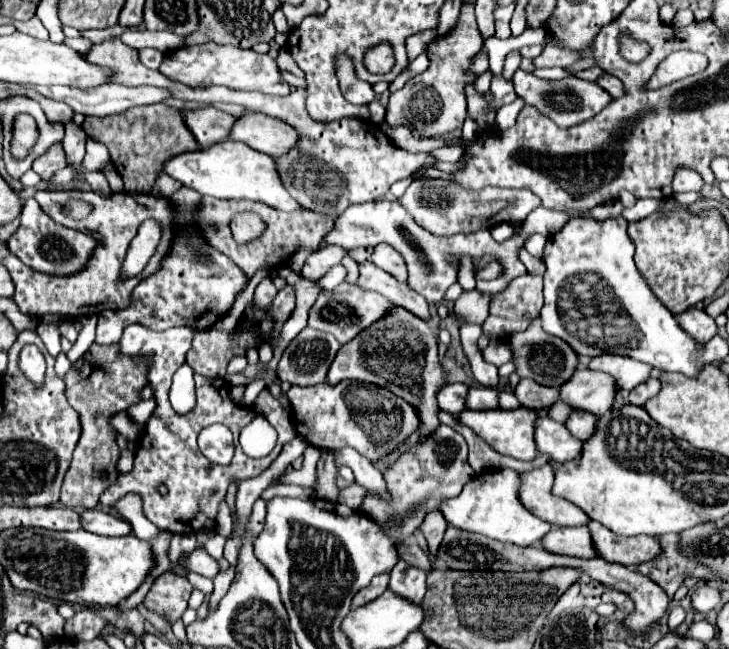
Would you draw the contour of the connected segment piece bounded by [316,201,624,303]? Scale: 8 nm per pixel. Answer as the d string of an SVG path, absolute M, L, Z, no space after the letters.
M372 201L372 203L362 203L362 205L350 205L336 219L332 233L328 233L322 241L322 245L318 245L316 249L324 249L324 245L340 245L344 249L368 247L370 241L384 241L384 243L392 245L404 257L406 267L408 267L408 281L406 281L408 287L414 289L416 293L424 295L428 299L428 303L440 303L444 299L444 293L448 291L448 287L454 285L458 279L458 265L451 266L448 255L452 255L458 263L460 263L462 255L468 255L472 261L480 261L480 259L484 259L484 255L492 255L492 259L500 263L502 275L498 275L498 278L491 281L476 281L476 289L495 294L503 291L512 279L526 275L526 267L520 261L518 253L530 235L534 235L534 233L554 235L568 223L568 219L574 219L574 217L594 217L596 221L606 221L608 217L622 217L622 211L624 211L624 207L620 201L614 201L610 205L598 205L598 207L590 209L588 213L580 213L580 215L570 215L570 213L538 207L536 213L530 213L526 217L526 221L520 225L520 229L510 239L498 243L498 241L494 241L494 237L490 235L488 229L482 229L476 233L460 233L460 235L452 235L452 237L436 237L436 235L420 229L420 225L416 225L416 221L412 221L412 215L398 201Z

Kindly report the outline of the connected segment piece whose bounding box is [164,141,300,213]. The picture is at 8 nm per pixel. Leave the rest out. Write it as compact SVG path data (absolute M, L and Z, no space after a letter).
M220 141L206 149L180 153L164 163L164 173L180 181L182 185L198 191L200 195L210 195L216 199L250 199L266 203L280 211L300 209L300 205L288 195L278 173L274 157L258 153L244 143Z

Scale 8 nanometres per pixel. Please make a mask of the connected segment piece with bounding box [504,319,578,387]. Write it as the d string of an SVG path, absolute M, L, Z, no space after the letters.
M540 319L532 321L532 325L526 331L520 333L510 333L508 337L504 337L512 349L512 363L516 365L516 373L520 377L528 377L534 379L540 385L548 385L548 387L560 387L564 381L568 381L576 369L576 353L572 351L572 347L558 339L552 337L548 333L542 331L540 327Z

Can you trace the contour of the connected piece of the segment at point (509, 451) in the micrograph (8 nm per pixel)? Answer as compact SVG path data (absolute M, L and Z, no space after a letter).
M518 407L514 411L502 411L502 409L488 409L488 411L468 411L464 409L462 413L458 413L458 423L470 427L480 439L484 439L496 453L500 455L510 455L514 459L520 461L530 461L536 457L536 443L534 443L534 421L536 421L536 413L526 409L526 407Z

